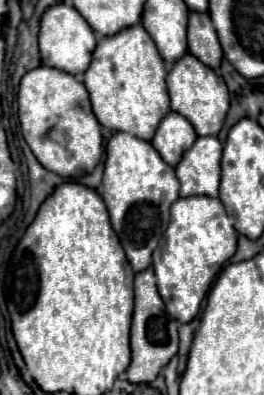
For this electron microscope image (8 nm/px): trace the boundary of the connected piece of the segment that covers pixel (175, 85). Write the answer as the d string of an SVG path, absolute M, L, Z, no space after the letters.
M186 53L182 59L178 59L172 65L172 69L166 77L166 83L168 83L172 111L184 115L194 125L194 129L200 137L220 133L220 129L224 125L224 119L226 119L226 113L230 109L230 101L228 101L226 83L216 75L216 71L208 69L194 55Z

